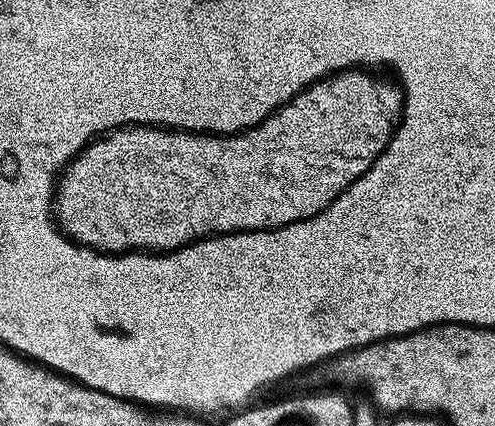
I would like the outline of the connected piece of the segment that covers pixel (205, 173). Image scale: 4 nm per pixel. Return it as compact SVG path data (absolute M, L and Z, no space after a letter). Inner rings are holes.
M354 67L351 73L345 71L318 81L311 89L305 89L296 99L292 99L286 106L279 109L264 123L254 129L247 129L244 133L233 135L207 135L204 133L184 133L172 129L160 129L149 125L136 125L125 129L116 129L93 141L69 165L56 185L56 220L58 228L75 241L77 245L86 249L95 249L98 253L111 255L125 255L128 253L149 253L161 255L175 253L177 249L186 249L198 241L207 241L210 237L226 237L229 233L264 233L267 229L283 229L301 221L312 219L320 215L352 183L356 183L370 168L384 155L390 145L398 126L402 124L404 116L404 93L401 88L393 85L395 82L389 76L377 77L374 73L365 73L365 68Z

